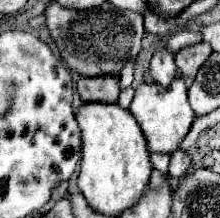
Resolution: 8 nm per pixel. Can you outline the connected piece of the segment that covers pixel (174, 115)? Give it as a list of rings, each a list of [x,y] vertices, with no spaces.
[[[175,79],[167,89],[163,89],[159,83],[141,83],[135,89],[135,97],[129,105],[129,111],[137,119],[151,153],[175,151],[195,119],[195,113],[187,101],[187,87],[183,79]]]

